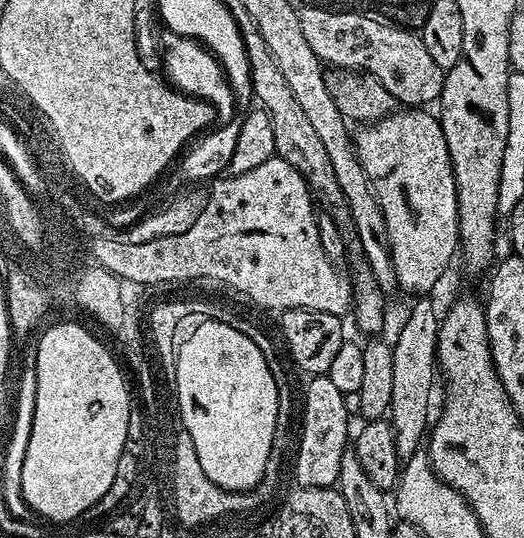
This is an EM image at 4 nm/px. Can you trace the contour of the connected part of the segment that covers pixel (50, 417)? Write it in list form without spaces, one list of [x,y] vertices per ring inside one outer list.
[[[73,327],[54,329],[53,333],[46,336],[46,340],[40,342],[40,355],[36,357],[36,395],[34,396],[34,414],[29,418],[30,432],[26,437],[28,447],[24,455],[24,467],[22,468],[22,489],[23,499],[26,501],[35,514],[40,517],[46,513],[51,517],[65,517],[68,522],[73,522],[72,515],[76,513],[82,517],[87,514],[86,505],[90,506],[93,502],[96,504],[100,499],[100,495],[104,495],[104,491],[108,491],[108,487],[112,487],[112,479],[116,475],[116,467],[118,460],[122,454],[122,448],[125,445],[125,437],[128,435],[128,419],[129,409],[132,398],[131,390],[126,390],[126,377],[122,374],[120,366],[114,362],[114,357],[90,334],[91,330],[87,327]]]

